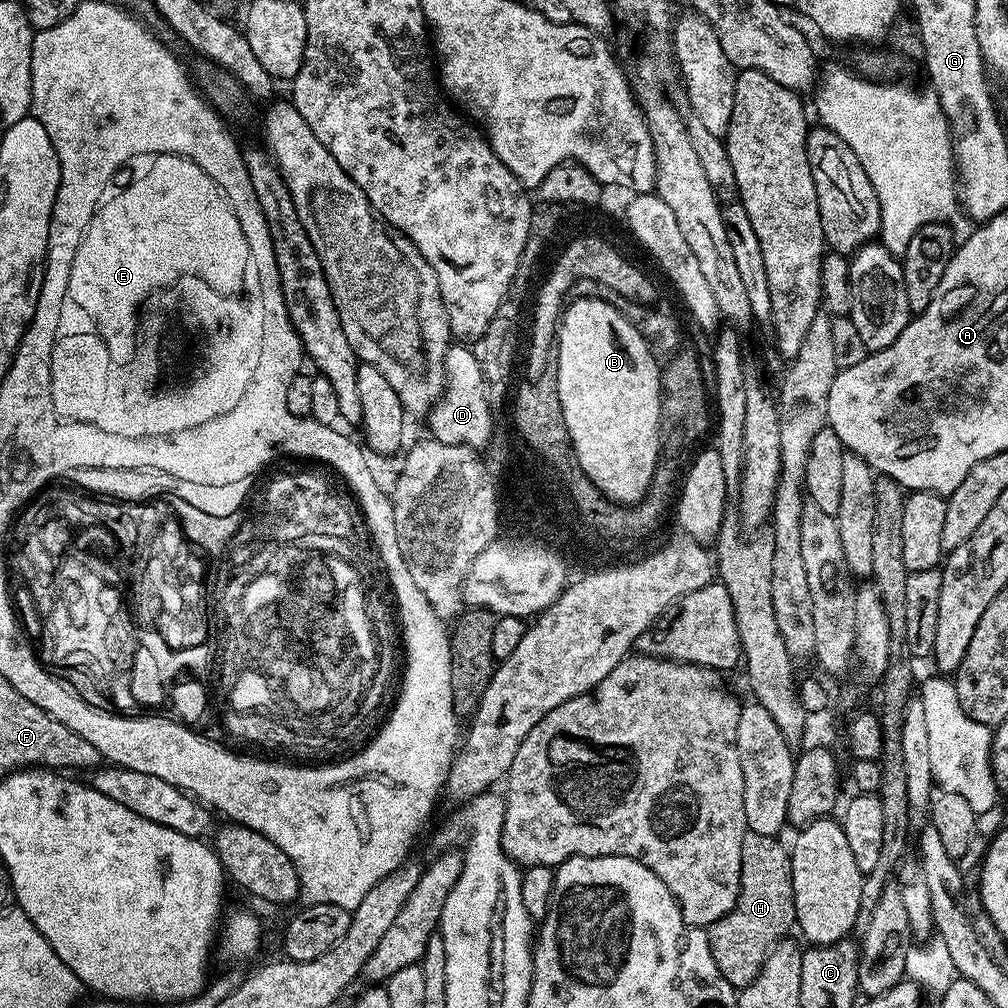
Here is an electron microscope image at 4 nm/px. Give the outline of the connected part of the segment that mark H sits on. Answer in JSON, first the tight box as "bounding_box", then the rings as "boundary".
{"bounding_box":[708,831,796,990],"boundary":[[[748,831],[742,838],[742,870],[740,871],[740,889],[734,906],[718,922],[708,925],[708,941],[710,954],[714,954],[714,962],[718,970],[722,970],[722,978],[730,982],[730,986],[737,990],[750,986],[754,978],[758,978],[758,970],[772,953],[772,948],[779,941],[793,931],[796,923],[796,907],[792,889],[792,853],[783,844],[783,839],[766,834],[754,834]]]}

